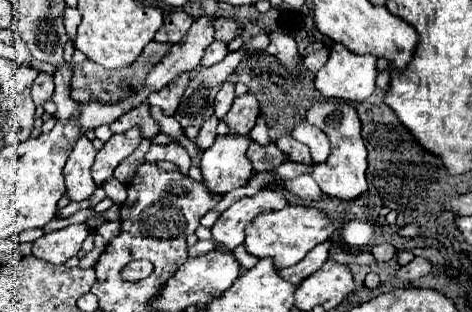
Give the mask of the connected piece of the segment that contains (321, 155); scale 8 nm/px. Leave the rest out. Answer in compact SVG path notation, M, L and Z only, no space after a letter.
M307 122L297 124L295 130L291 132L291 136L311 148L311 156L313 156L315 162L323 162L331 154L331 146L329 146L327 134L323 134L319 128L315 128L315 126L307 124Z

